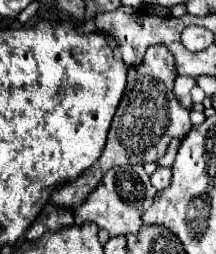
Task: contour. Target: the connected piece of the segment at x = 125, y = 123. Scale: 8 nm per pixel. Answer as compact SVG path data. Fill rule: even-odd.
M165 46L147 48L145 62L141 66L129 68L127 88L125 88L121 104L115 112L115 118L113 118L111 130L109 130L109 138L107 138L101 158L89 170L85 170L77 180L67 182L65 186L61 186L59 190L55 190L51 194L51 202L55 206L75 210L77 206L81 206L87 200L87 196L93 192L93 188L97 188L97 184L101 182L105 172L109 172L109 168L119 166L119 162L131 162L133 156L143 156L143 164L157 162L165 154L171 138L183 138L191 130L189 110L185 110L173 94L173 80L175 80L173 70L175 70L173 56L169 56Z

